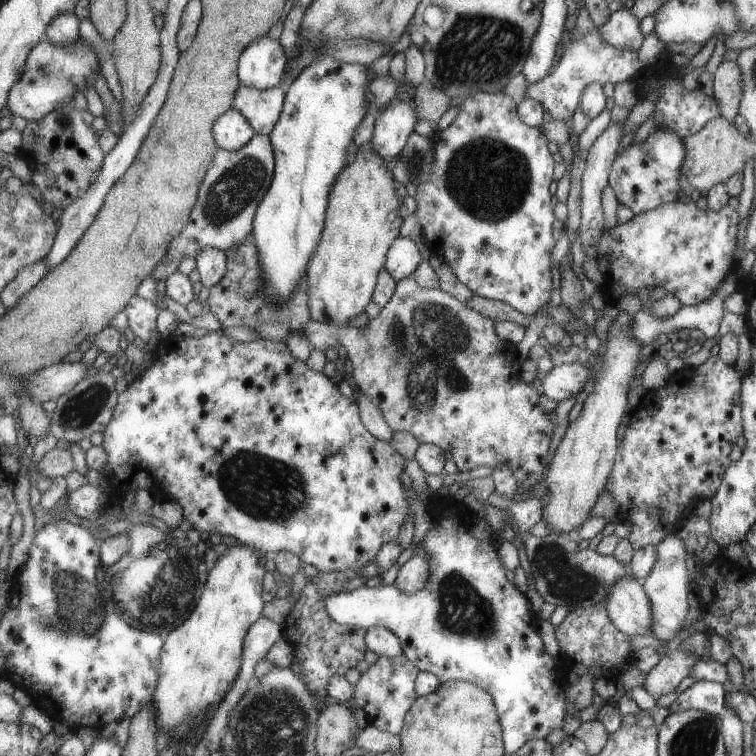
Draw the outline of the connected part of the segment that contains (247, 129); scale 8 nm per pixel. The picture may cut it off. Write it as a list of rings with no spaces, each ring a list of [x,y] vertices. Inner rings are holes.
[[[227,109],[225,113],[220,114],[213,124],[214,141],[217,148],[233,152],[241,149],[254,136],[254,129],[239,114],[238,110]]]

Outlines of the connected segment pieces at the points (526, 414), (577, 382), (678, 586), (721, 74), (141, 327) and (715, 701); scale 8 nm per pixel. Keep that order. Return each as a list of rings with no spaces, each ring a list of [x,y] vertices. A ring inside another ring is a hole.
[[[411,274],[397,281],[393,296],[363,328],[336,327],[309,320],[299,330],[312,349],[325,352],[328,348],[345,348],[355,386],[375,404],[392,432],[410,432],[419,445],[431,443],[449,452],[459,471],[479,466],[493,468],[498,464],[510,466],[517,482],[526,485],[526,491],[543,472],[551,432],[556,425],[555,415],[551,420],[551,412],[537,406],[535,388],[517,388],[519,380],[511,380],[511,368],[505,368],[508,356],[501,352],[493,326],[491,319],[483,320],[482,314],[467,308],[454,296],[438,288],[420,287]]]
[[[556,363],[539,382],[543,394],[554,400],[567,400],[583,390],[587,374],[591,372],[581,363]]]
[[[675,535],[663,537],[655,548],[655,562],[641,583],[652,604],[653,629],[650,630],[650,636],[657,638],[657,640],[667,641],[673,638],[677,632],[681,632],[681,624],[683,624],[683,618],[687,614],[687,606],[689,606],[689,602],[687,602],[689,578],[687,576],[689,574],[685,568],[683,542],[677,540]]]
[[[723,60],[713,73],[713,98],[721,118],[733,123],[741,98],[741,72],[735,61]]]
[[[134,295],[123,311],[126,314],[128,328],[146,343],[153,330],[156,330],[155,318],[160,310],[151,301]]]
[[[695,681],[683,690],[668,706],[669,712],[695,709],[712,715],[722,714],[724,696],[722,684],[713,681]]]

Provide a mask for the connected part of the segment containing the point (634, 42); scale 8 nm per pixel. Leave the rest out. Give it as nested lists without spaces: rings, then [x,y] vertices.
[[[627,6],[624,10],[618,9],[612,12],[596,30],[609,46],[636,52],[644,39],[639,33],[639,21],[633,16],[633,12],[629,12]]]

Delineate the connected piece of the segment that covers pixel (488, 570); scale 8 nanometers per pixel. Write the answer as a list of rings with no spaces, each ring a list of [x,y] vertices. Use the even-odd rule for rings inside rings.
[[[443,516],[437,520],[435,528],[425,533],[418,546],[429,555],[429,572],[421,590],[405,594],[394,586],[359,586],[350,591],[331,593],[322,602],[337,624],[364,629],[386,626],[399,639],[404,657],[418,671],[433,673],[441,683],[467,681],[486,690],[494,698],[502,728],[502,745],[510,755],[525,741],[543,739],[548,732],[561,728],[566,716],[566,692],[563,692],[551,658],[543,650],[536,624],[533,624],[533,612],[527,608],[527,598],[507,582],[491,537],[475,540],[465,534],[465,530],[467,522],[457,522],[455,516]]]

